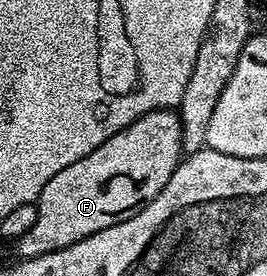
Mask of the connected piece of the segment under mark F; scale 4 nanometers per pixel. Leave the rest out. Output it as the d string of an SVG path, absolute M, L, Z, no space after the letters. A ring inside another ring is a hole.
M161 108L136 118L136 122L112 134L112 138L108 138L104 146L96 146L92 154L80 158L80 162L72 162L72 166L60 170L60 174L56 174L56 178L52 178L52 182L44 186L36 201L38 213L32 230L19 236L16 241L19 252L17 255L21 259L31 260L40 254L52 254L52 250L64 250L64 246L72 246L72 242L80 242L80 238L88 234L108 230L108 226L116 226L116 222L132 218L142 205L160 194L183 156L182 122L177 111Z

